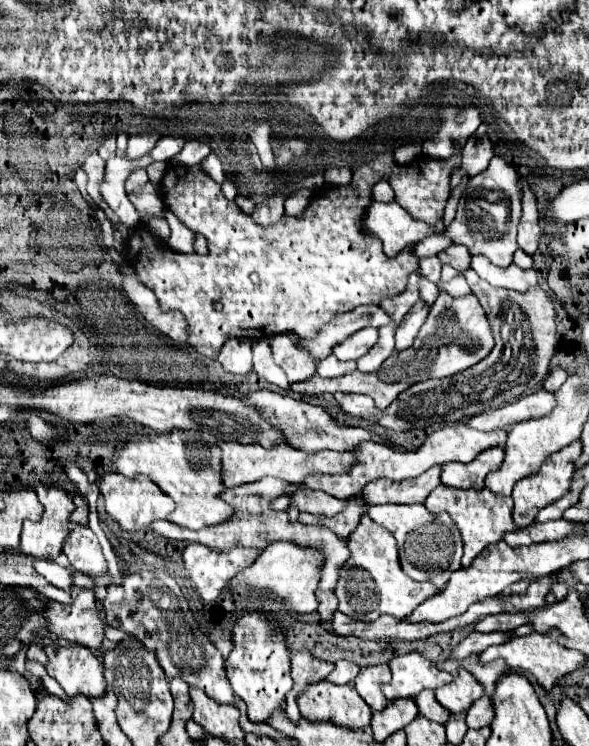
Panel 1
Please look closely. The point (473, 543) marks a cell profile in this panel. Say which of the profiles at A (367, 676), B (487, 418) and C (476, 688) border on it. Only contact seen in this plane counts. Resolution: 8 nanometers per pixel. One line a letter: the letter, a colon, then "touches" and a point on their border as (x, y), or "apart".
A: apart
B: apart
C: apart

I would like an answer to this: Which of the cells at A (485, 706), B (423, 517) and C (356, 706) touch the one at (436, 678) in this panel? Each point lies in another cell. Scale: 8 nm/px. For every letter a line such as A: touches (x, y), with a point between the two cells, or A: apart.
A: apart
B: apart
C: apart

